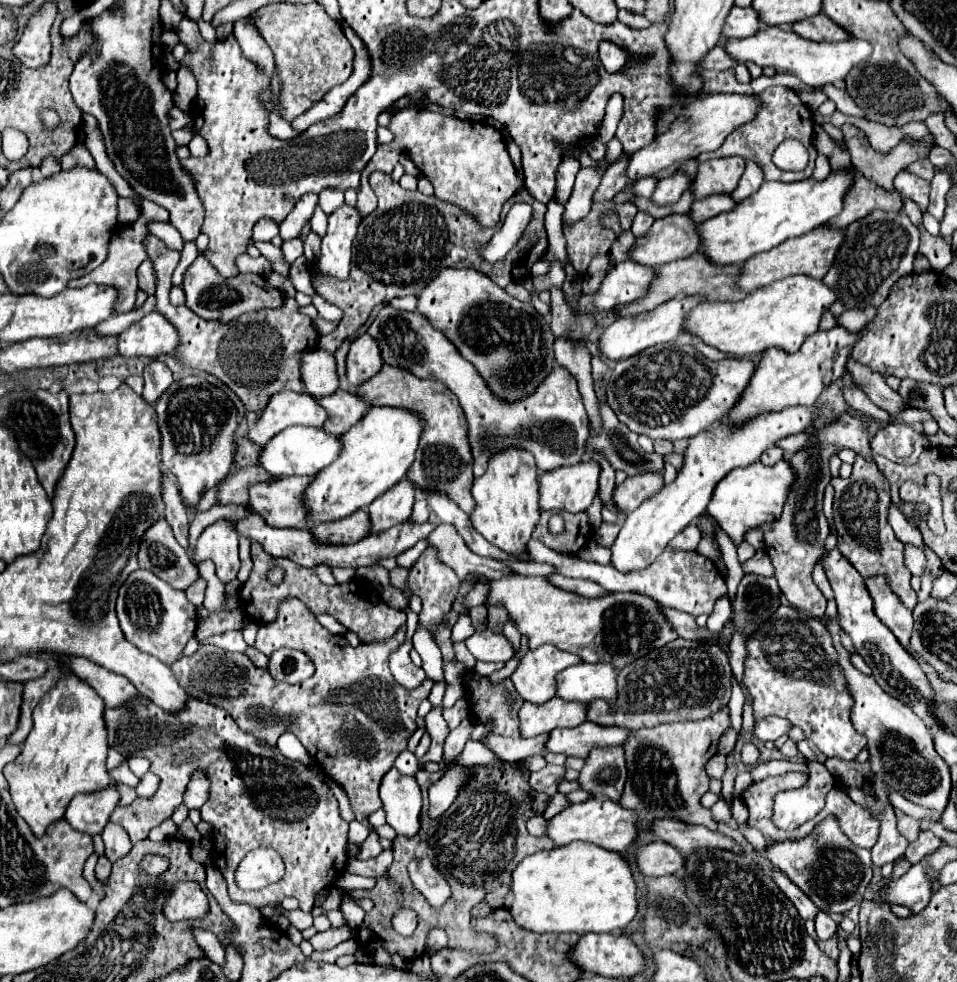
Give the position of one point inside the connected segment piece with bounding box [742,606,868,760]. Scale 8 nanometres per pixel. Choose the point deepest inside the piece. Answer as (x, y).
(791, 669)

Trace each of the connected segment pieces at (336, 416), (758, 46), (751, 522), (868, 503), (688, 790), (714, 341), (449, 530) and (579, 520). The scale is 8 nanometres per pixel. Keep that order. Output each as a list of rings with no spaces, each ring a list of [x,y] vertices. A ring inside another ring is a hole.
[[[336,390],[332,396],[318,398],[318,404],[328,412],[328,420],[324,422],[322,430],[332,436],[342,436],[370,408],[370,404],[360,400],[360,396],[344,390]]]
[[[788,26],[760,28],[756,34],[742,40],[726,40],[726,54],[736,62],[754,62],[758,66],[772,66],[782,74],[794,74],[804,84],[820,88],[824,84],[838,84],[856,64],[868,60],[872,46],[864,40],[844,40],[844,42],[808,42],[802,36],[796,36]]]
[[[784,458],[774,466],[764,466],[762,462],[756,462],[746,468],[734,468],[732,472],[728,472],[728,476],[724,476],[724,480],[720,480],[720,484],[716,484],[712,500],[708,504],[708,512],[720,522],[732,542],[740,544],[748,528],[758,528],[764,524],[764,514],[770,514],[774,518],[780,516],[792,480],[796,480],[796,476],[792,474],[788,460]]]
[[[858,456],[854,472],[848,480],[832,478],[834,486],[834,524],[838,528],[838,548],[850,560],[850,564],[864,576],[882,574],[892,592],[902,600],[906,608],[916,606],[916,592],[910,588],[910,570],[904,566],[904,544],[894,538],[894,530],[886,522],[890,506],[890,484],[876,464],[868,464]]]
[[[726,706],[702,720],[658,724],[630,732],[624,742],[628,780],[620,798],[620,806],[636,810],[646,822],[670,816],[688,824],[702,824],[710,830],[716,830],[716,820],[712,812],[700,804],[700,798],[710,788],[706,762],[716,754],[718,740],[728,730],[728,724]]]
[[[790,276],[758,288],[738,302],[698,304],[684,316],[684,332],[734,358],[748,358],[772,346],[796,352],[796,348],[800,348],[800,344],[818,330],[818,322],[832,302],[836,302],[836,294],[824,286],[822,280]]]
[[[438,524],[428,536],[428,546],[434,548],[436,554],[440,554],[438,560],[444,560],[444,564],[448,564],[460,576],[460,580],[466,580],[466,576],[474,572],[484,574],[486,578],[512,574],[500,562],[472,554],[450,524]]]
[[[542,512],[538,526],[534,530],[534,538],[548,544],[552,550],[560,552],[560,554],[570,554],[574,556],[580,548],[586,546],[586,542],[592,536],[592,528],[588,524],[588,514],[568,514],[562,512],[564,518],[564,532],[562,534],[550,534],[548,530],[548,520],[550,520],[552,512]]]

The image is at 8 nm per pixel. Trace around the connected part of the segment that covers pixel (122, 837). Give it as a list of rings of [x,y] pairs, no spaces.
[[[108,822],[104,832],[102,832],[102,840],[106,844],[106,858],[110,862],[120,860],[122,856],[126,856],[132,848],[132,842],[128,838],[128,832],[120,826],[120,824],[112,824]]]

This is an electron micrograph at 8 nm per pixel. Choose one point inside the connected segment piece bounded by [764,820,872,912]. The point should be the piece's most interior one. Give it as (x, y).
(825, 867)

